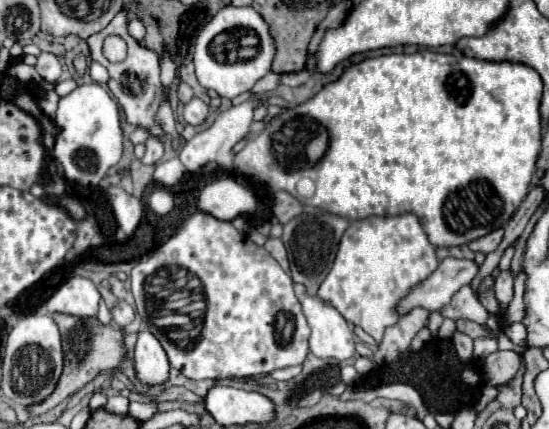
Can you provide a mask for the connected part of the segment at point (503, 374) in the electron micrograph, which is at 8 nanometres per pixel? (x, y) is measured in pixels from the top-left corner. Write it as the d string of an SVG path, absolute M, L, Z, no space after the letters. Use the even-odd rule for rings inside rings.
M497 351L493 359L487 359L487 383L501 387L505 385L521 367L521 355L515 351Z

